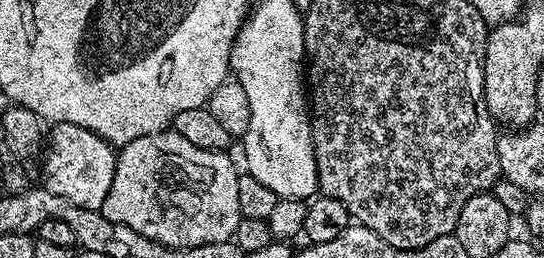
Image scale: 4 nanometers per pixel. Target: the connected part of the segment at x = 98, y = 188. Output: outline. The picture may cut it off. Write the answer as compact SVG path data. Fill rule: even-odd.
M60 123L51 127L42 167L42 186L52 194L68 199L76 206L100 210L112 186L117 168L117 155L106 140L95 132L72 123Z

